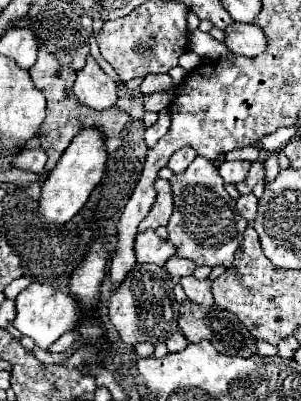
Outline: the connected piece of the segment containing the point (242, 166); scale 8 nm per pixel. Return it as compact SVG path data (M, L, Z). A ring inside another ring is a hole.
M223 161L219 165L219 173L227 183L239 183L247 177L251 163L249 161Z

